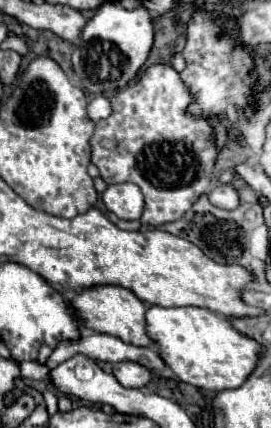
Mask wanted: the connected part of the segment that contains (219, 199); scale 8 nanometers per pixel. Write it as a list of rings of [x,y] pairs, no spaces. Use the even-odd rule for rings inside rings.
[[[219,184],[215,186],[213,190],[209,190],[207,194],[209,202],[217,208],[223,208],[223,210],[233,210],[239,206],[239,194],[235,188],[231,188],[229,184]]]

